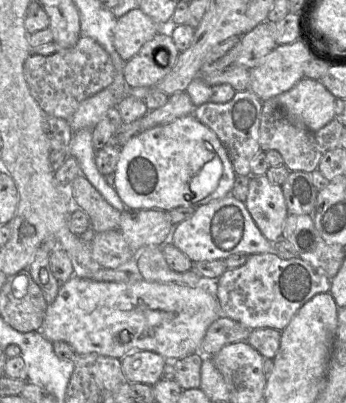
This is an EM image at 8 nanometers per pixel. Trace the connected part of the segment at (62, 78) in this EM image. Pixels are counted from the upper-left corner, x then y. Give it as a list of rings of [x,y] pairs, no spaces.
[[[81,35],[73,47],[65,48],[52,41],[31,48],[23,71],[33,98],[46,114],[67,120],[83,100],[113,83],[116,68],[96,40]]]

